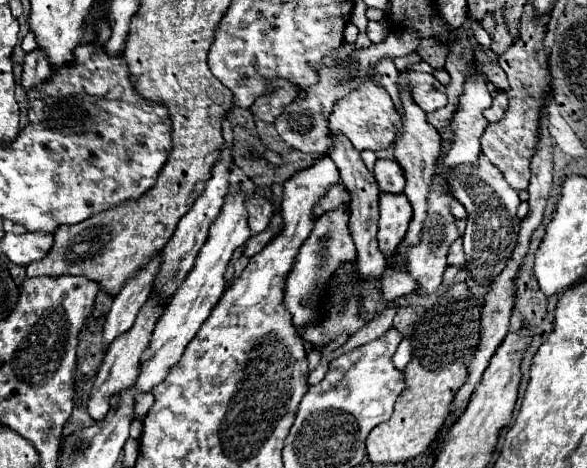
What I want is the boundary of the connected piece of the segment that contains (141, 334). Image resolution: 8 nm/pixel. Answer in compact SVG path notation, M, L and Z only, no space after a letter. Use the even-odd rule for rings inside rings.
M147 299L147 303L141 307L139 315L137 315L137 321L133 325L133 329L125 335L121 335L119 339L113 341L113 345L109 347L109 351L105 353L105 359L101 363L101 369L97 373L97 379L95 379L95 385L91 389L91 395L89 395L89 403L87 403L87 411L89 415L95 419L95 421L103 421L107 411L109 411L109 399L111 395L115 393L121 393L121 389L129 389L133 379L137 379L137 367L139 367L139 359L149 343L149 335L153 333L153 327L157 323L157 319L161 317L163 313L163 307L157 307L155 305L155 299Z

